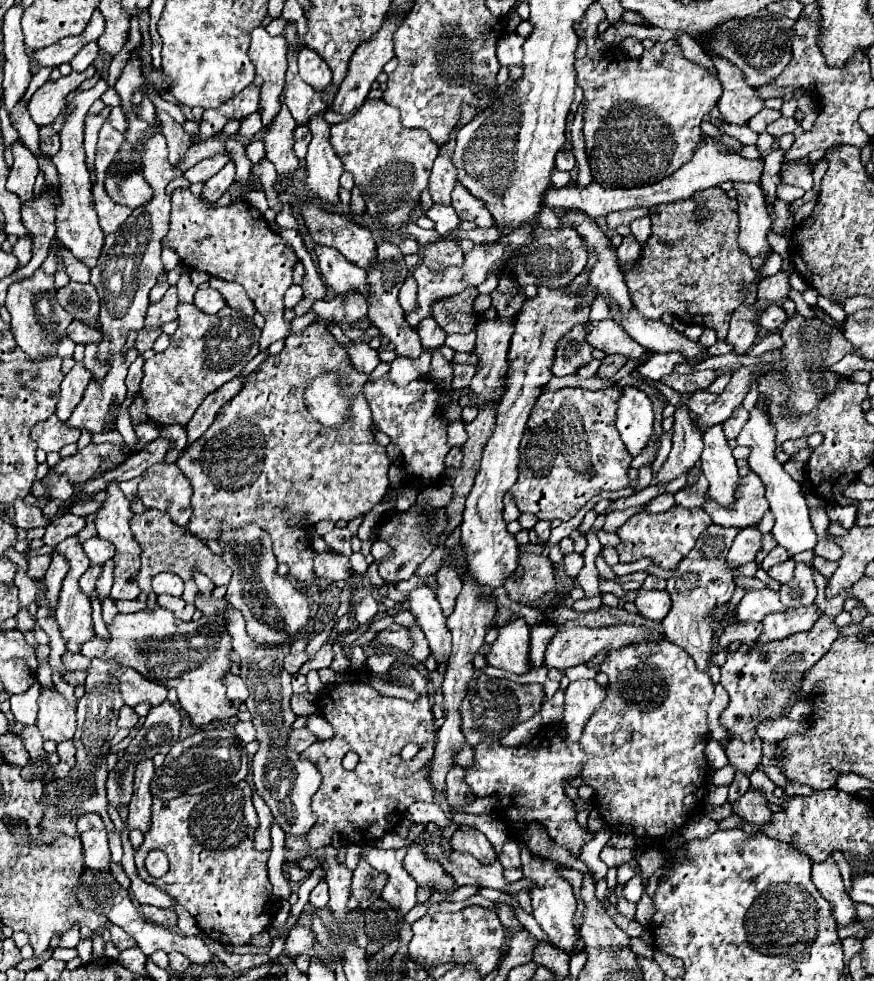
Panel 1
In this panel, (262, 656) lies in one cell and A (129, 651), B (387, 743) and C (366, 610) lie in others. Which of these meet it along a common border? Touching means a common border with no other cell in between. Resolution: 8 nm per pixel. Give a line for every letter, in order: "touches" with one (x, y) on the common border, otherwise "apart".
A: touches (225, 626)
B: touches (311, 798)
C: apart

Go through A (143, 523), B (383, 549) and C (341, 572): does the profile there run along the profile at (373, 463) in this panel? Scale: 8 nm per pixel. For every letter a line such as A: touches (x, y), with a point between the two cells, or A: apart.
A: touches (194, 536)
B: apart
C: touches (313, 566)

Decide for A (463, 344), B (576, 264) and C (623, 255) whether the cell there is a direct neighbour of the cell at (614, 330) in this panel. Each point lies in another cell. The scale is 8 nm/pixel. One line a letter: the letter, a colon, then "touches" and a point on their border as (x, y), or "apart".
A: apart
B: apart
C: apart

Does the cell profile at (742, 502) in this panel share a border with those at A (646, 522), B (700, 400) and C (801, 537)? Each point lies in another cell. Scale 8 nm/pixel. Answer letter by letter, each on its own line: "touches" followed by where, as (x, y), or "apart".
A: touches (707, 513)
B: apart
C: touches (763, 485)

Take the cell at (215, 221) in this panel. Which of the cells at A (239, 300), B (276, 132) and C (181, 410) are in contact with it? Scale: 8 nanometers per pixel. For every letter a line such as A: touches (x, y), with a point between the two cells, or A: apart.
A: touches (241, 285)
B: apart
C: touches (259, 340)

